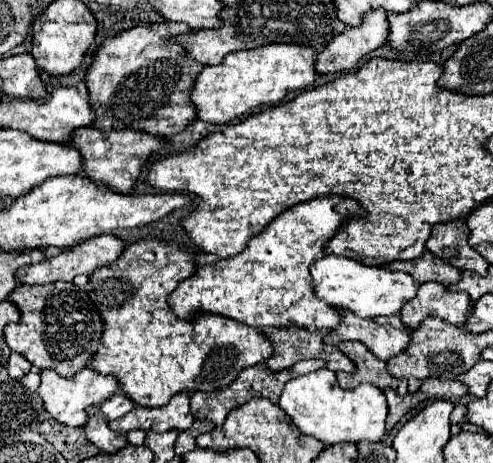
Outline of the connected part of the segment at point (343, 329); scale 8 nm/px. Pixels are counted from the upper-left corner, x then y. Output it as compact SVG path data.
M342 311L344 321L326 335L326 343L338 345L342 341L360 341L364 343L376 357L388 361L396 357L398 353L404 353L410 345L410 337L414 329L410 331L398 315L390 317L374 317L370 321L350 313Z

